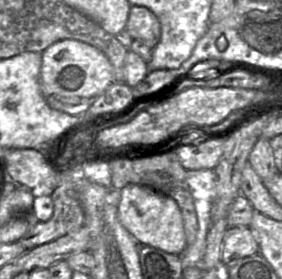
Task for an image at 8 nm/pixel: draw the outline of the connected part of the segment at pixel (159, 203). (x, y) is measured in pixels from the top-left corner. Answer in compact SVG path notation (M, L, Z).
M129 184L121 189L117 206L120 223L139 241L165 252L180 255L187 246L183 218L177 202L150 187Z

